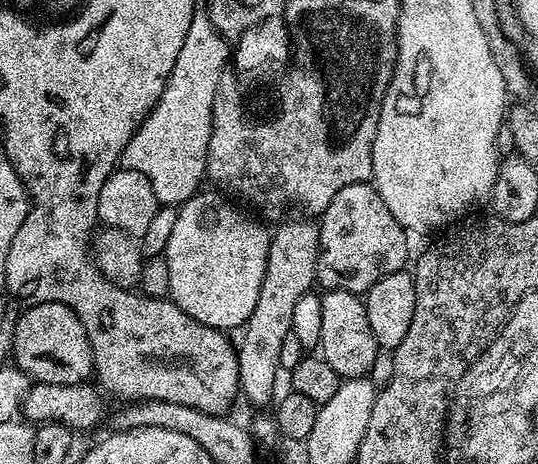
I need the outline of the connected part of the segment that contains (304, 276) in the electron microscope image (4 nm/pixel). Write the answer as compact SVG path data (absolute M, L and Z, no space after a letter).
M299 217L281 225L277 231L271 232L272 244L268 250L266 261L266 277L262 277L262 289L258 293L258 305L254 305L254 313L250 313L248 322L242 328L244 340L238 343L238 373L240 374L240 390L243 398L248 398L254 406L273 402L272 394L276 391L276 378L282 375L278 357L282 350L282 340L286 333L292 331L294 308L303 295L309 294L316 283L316 266L320 256L320 228L311 218Z

